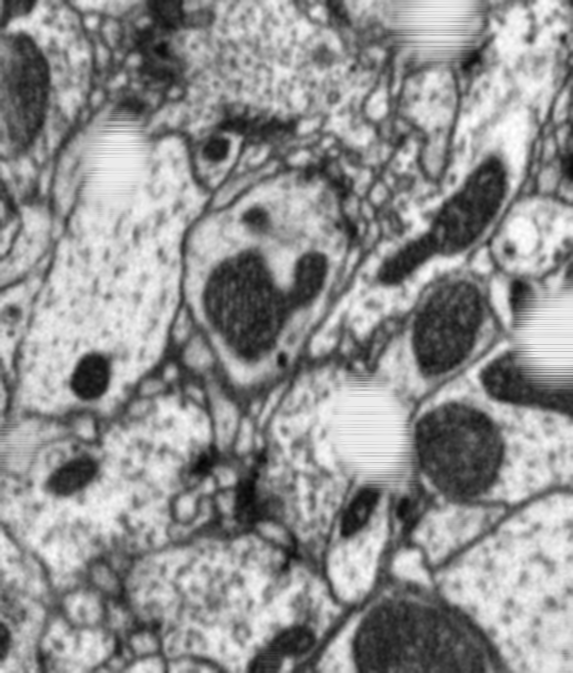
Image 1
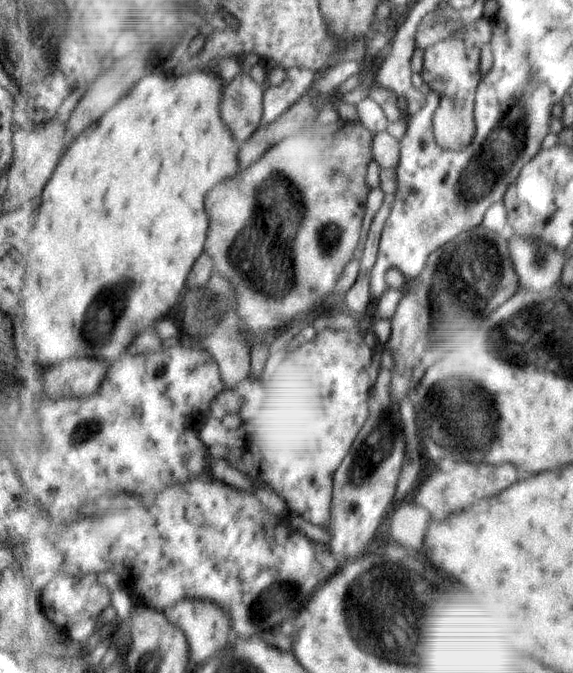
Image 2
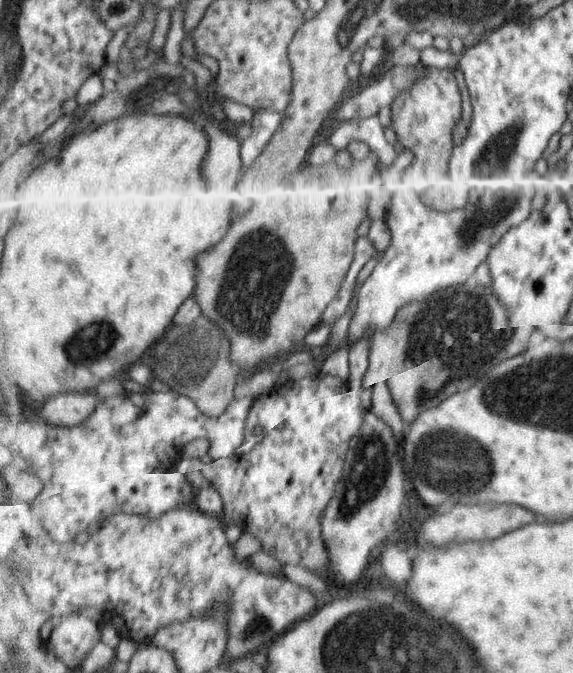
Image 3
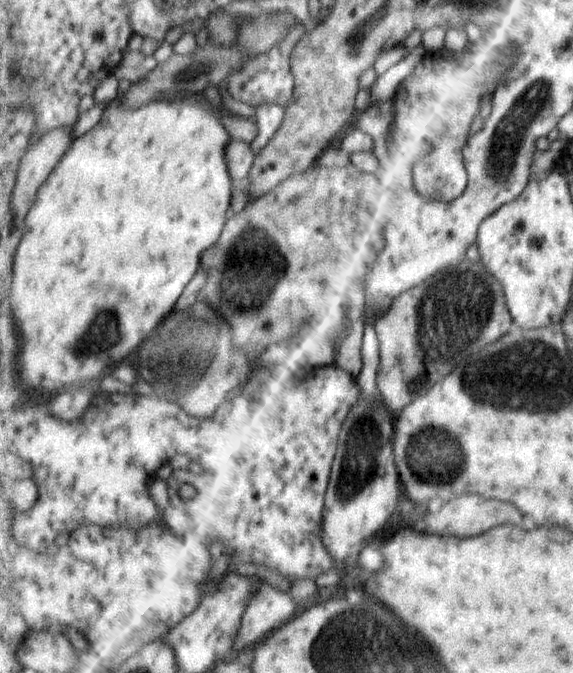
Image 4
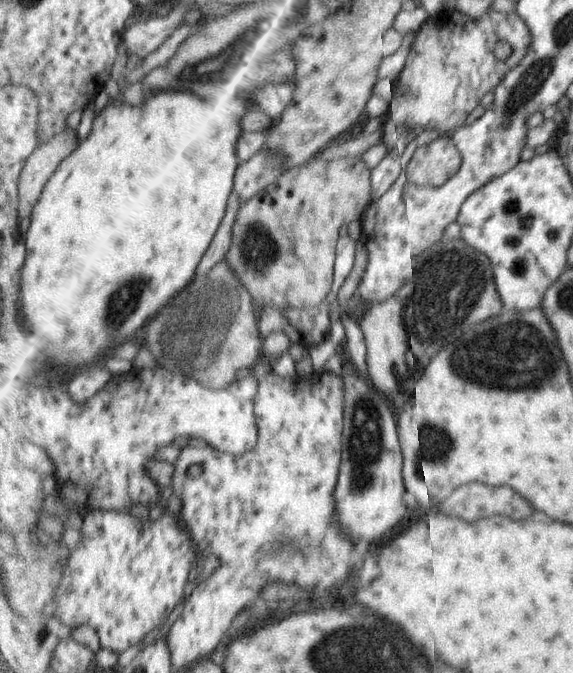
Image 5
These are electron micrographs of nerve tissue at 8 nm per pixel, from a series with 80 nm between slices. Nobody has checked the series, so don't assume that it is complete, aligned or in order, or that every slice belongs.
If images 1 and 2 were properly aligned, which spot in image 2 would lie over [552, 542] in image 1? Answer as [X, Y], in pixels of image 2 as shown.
[560, 512]

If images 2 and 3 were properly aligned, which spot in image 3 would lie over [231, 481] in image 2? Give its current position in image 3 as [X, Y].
[225, 513]

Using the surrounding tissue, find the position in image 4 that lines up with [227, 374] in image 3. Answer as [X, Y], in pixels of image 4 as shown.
[221, 379]

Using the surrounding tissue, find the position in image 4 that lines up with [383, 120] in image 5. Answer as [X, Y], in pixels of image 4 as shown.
[369, 132]

